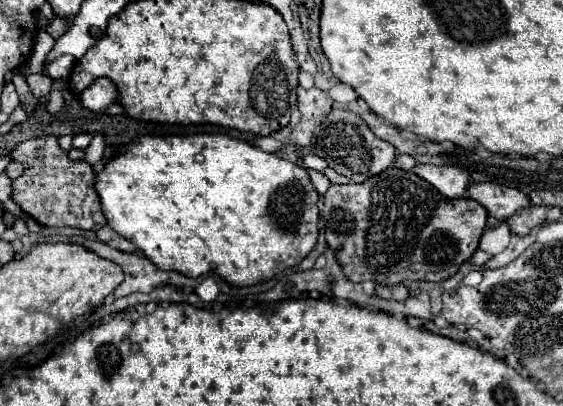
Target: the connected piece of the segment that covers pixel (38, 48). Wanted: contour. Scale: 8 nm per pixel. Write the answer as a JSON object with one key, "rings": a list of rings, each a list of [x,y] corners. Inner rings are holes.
{"rings":[[[40,29],[40,33],[38,33],[36,39],[34,39],[32,57],[30,57],[30,61],[28,61],[28,73],[40,73],[40,71],[42,71],[44,59],[46,59],[46,55],[52,51],[52,47],[54,47],[54,41],[48,37],[46,31]]]}

